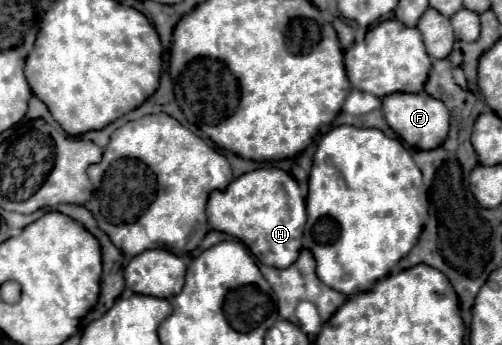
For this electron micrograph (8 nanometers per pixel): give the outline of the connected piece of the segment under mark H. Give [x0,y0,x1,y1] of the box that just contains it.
[208,168,306,268]

